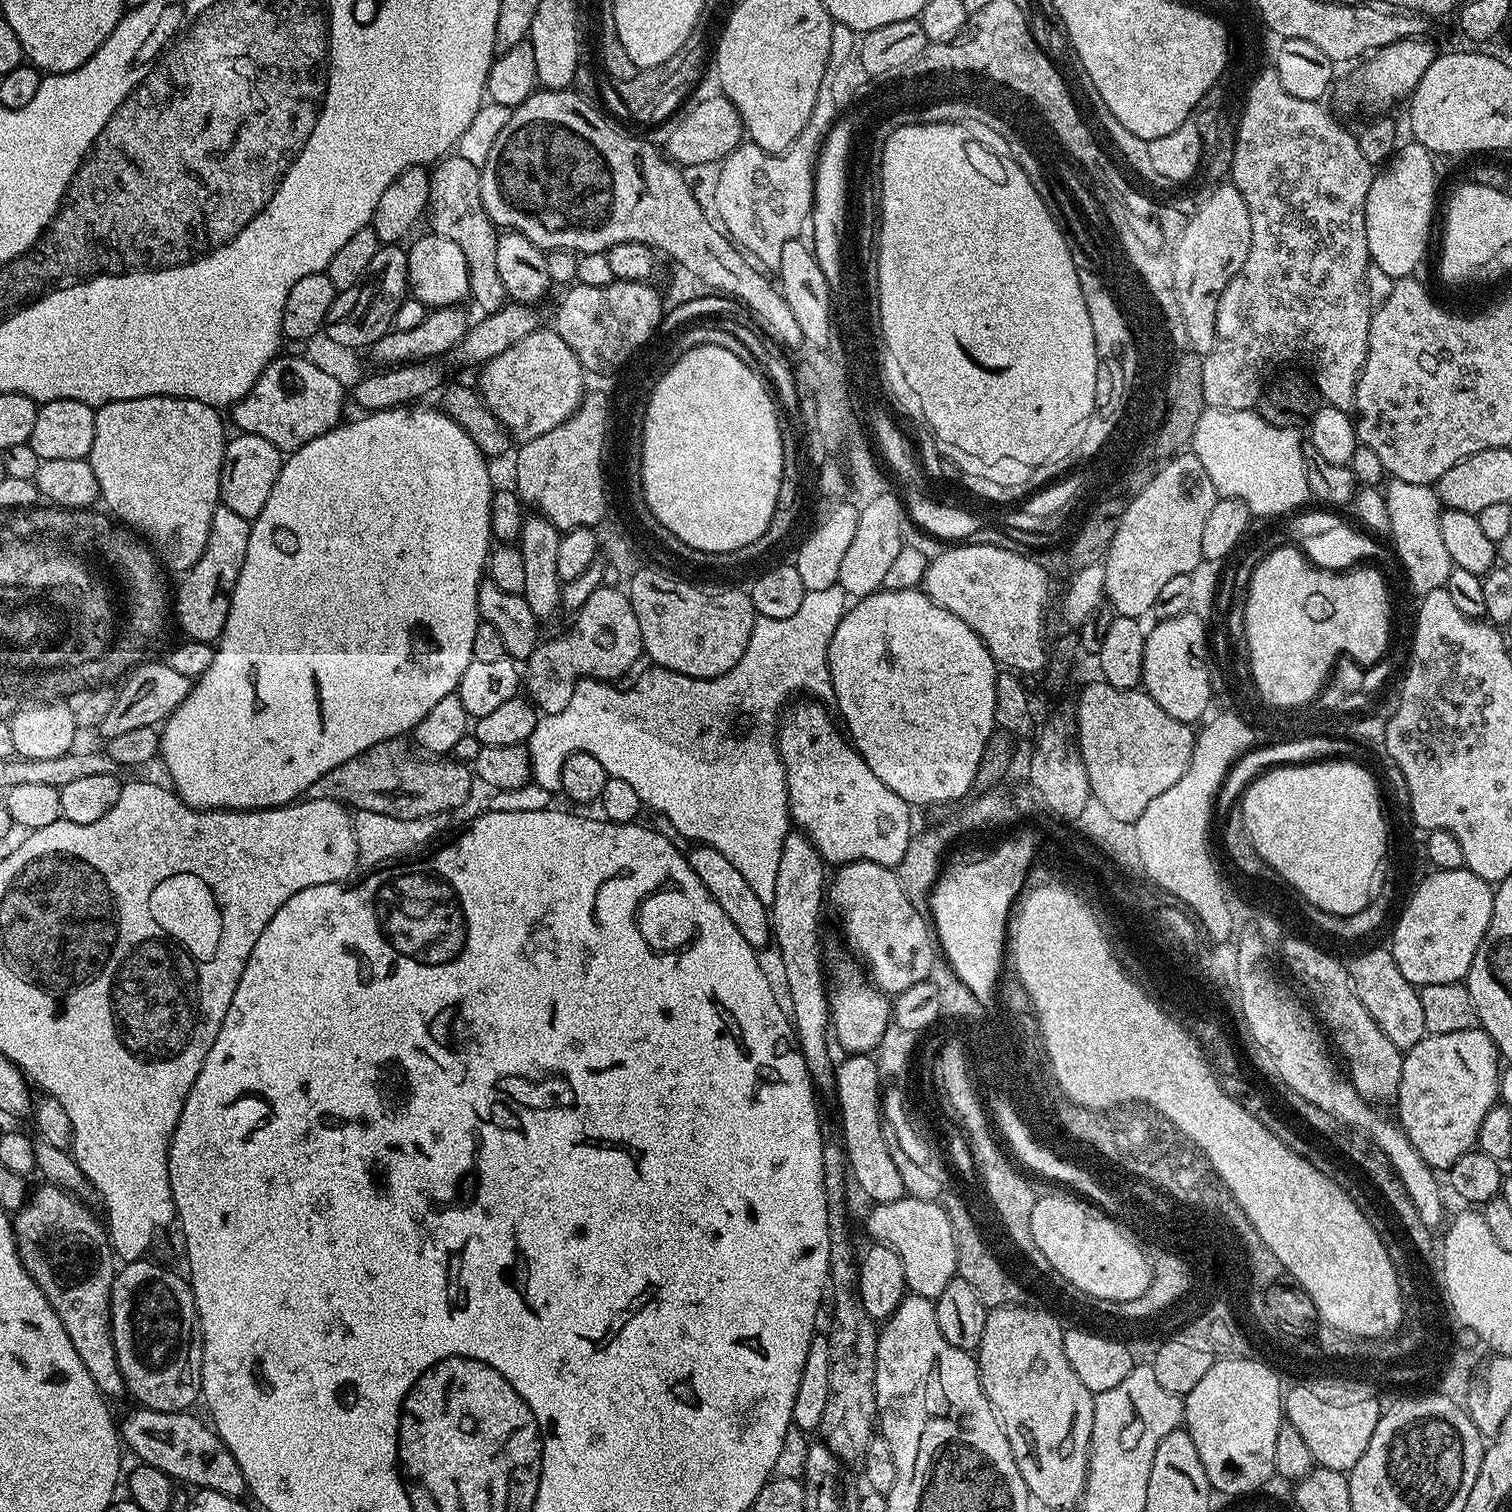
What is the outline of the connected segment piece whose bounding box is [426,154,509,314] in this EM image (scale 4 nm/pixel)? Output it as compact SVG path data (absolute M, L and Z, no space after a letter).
M449 154L439 161L430 172L430 198L426 224L442 238L450 238L466 257L470 274L470 300L481 308L481 313L491 314L509 303L506 286L498 274L498 228L492 223L482 206L480 169L457 154Z

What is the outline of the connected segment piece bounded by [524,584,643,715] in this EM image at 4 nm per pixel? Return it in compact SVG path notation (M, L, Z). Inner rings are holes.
M609 584L599 586L575 613L575 618L570 630L562 636L558 636L544 643L539 643L526 661L524 668L524 686L529 699L536 705L543 715L558 714L564 710L574 686L581 679L599 679L605 682L614 682L618 677L624 675L641 656L641 631L638 618L635 617L633 604L623 589L616 589Z

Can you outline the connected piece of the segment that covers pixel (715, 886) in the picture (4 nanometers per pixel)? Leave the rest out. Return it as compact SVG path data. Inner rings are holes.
M707 846L693 848L696 849L687 853L688 865L692 867L694 874L698 874L702 886L706 886L714 902L718 902L718 906L726 910L726 918L734 922L738 934L742 934L742 938L746 938L746 942L750 942L750 946L757 950L763 950L767 944L771 945L772 917L769 905L764 904L762 898L758 898L758 894L754 894L754 890L746 883L744 875L727 860L726 854L718 854L718 850Z

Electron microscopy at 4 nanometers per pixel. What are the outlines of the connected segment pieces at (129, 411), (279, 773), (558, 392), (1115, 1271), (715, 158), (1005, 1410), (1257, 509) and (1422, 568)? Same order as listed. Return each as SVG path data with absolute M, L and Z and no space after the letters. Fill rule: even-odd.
M179 396L111 400L96 409L94 446L86 459L94 470L94 478L98 478L100 500L105 504L103 507L117 521L125 520L129 529L137 533L145 532L140 534L150 541L167 571L169 568L177 574L189 572L198 558L202 558L210 538L214 510L221 507L219 468L224 461L226 435L219 416L217 409L211 408L209 404L185 400Z
M399 406L397 408L383 408L380 411L369 411L367 414L361 415L361 420L352 420L349 424L347 422L341 423L339 426L331 428L326 434L306 442L298 451L291 453L283 461L280 477L278 482L274 482L274 490L270 490L270 498L266 498L266 506L262 506L262 514L258 514L258 518L251 521L250 542L246 542L246 562L242 562L238 582L232 591L230 606L226 614L226 624L219 640L215 641L214 658L210 662L210 666L206 666L204 673L195 677L194 683L184 695L184 701L177 704L176 709L168 715L168 719L159 729L160 750L158 756L161 761L164 759L164 768L168 771L169 778L172 779L170 781L171 787L183 804L205 810L283 808L285 804L299 801L307 793L308 788L314 786L314 782L318 782L318 778L322 778L322 774L326 774L326 770L334 770L334 766L338 766L342 762L350 762L350 758L362 754L362 750L370 750L370 746L374 746L378 742L395 740L411 733L418 726L418 722L422 722L422 718L426 718L426 714L430 714L430 710L434 710L435 704L442 698L452 696L459 689L462 674L466 674L466 666L470 666L473 662L474 630L478 630L478 626L482 622L478 610L478 590L485 579L488 554L494 544L492 527L490 526L490 506L492 505L494 483L492 484L492 476L488 473L489 461L480 453L474 440L466 434L466 430L462 430L462 426L458 426L458 422L451 420L445 412L440 411L439 407L418 407L420 406Z
M547 326L539 327L516 345L502 350L479 370L478 391L484 405L516 442L533 440L566 422L566 418L575 414L586 391L585 368L578 362L574 350L570 350L560 335Z
M1041 1195L1034 1206L1030 1227L1035 1242L1046 1256L1046 1261L1050 1262L1066 1282L1072 1283L1074 1287L1084 1291L1087 1296L1092 1296L1097 1302L1135 1300L1147 1291L1153 1276L1153 1269L1148 1268L1148 1260L1144 1257L1143 1250L1116 1225L1119 1223L1111 1215L1105 1214L1087 1199L1068 1195L1070 1196Z
M715 94L692 107L686 116L671 130L664 145L665 155L673 163L686 166L718 164L743 143L745 130L737 108L722 94Z
M1036 1306L991 1309L982 1330L978 1367L980 1385L1004 1428L1031 1499L1048 1508L1068 1508L1084 1495L1094 1394L1074 1374L1064 1349L1065 1329L1056 1318Z
M1205 407L1192 435L1191 451L1206 466L1217 493L1240 500L1253 517L1295 513L1310 500L1302 436L1295 428L1279 428L1262 419L1259 411L1223 412Z
M1392 478L1384 488L1388 516L1391 522L1390 538L1398 550L1406 576L1419 597L1445 587L1454 567L1443 545L1440 497L1431 485L1402 482Z

